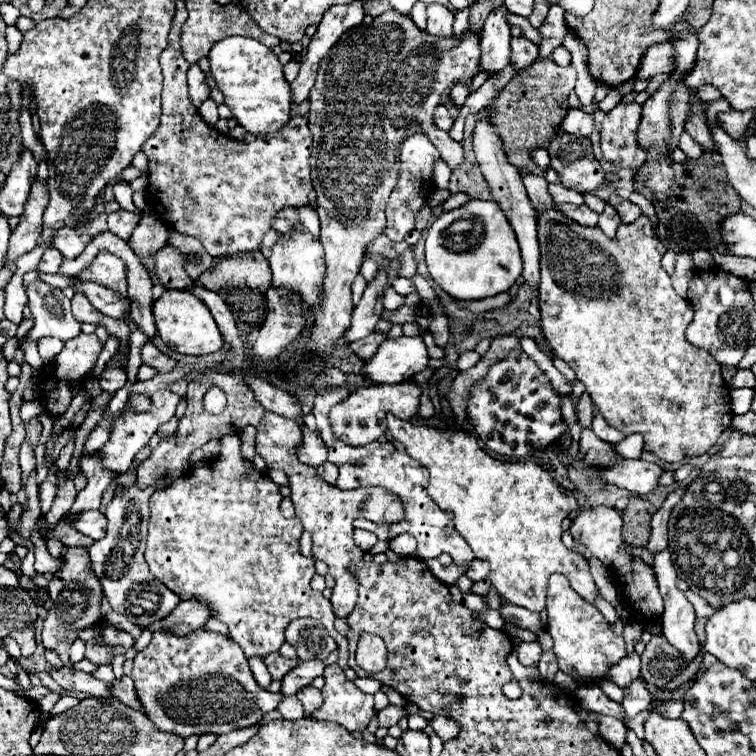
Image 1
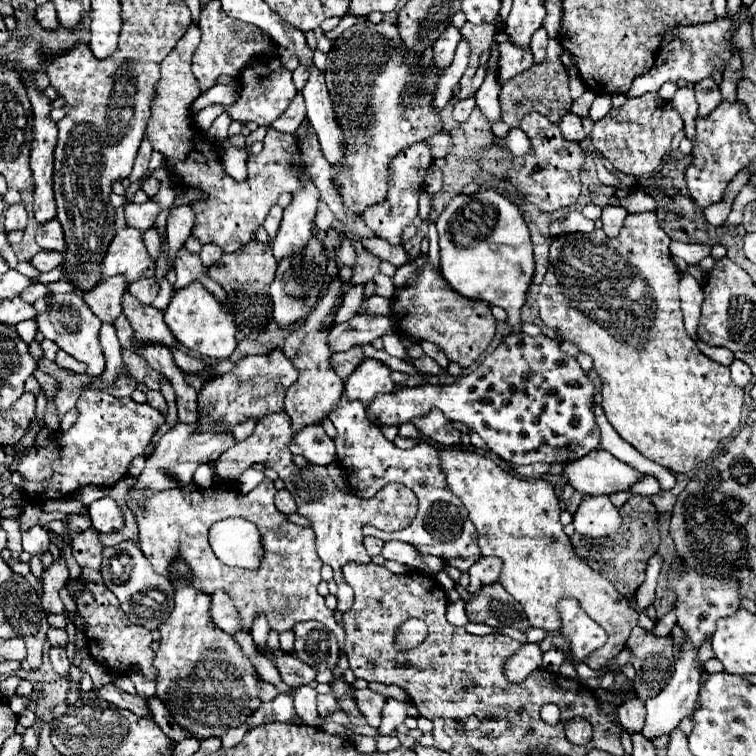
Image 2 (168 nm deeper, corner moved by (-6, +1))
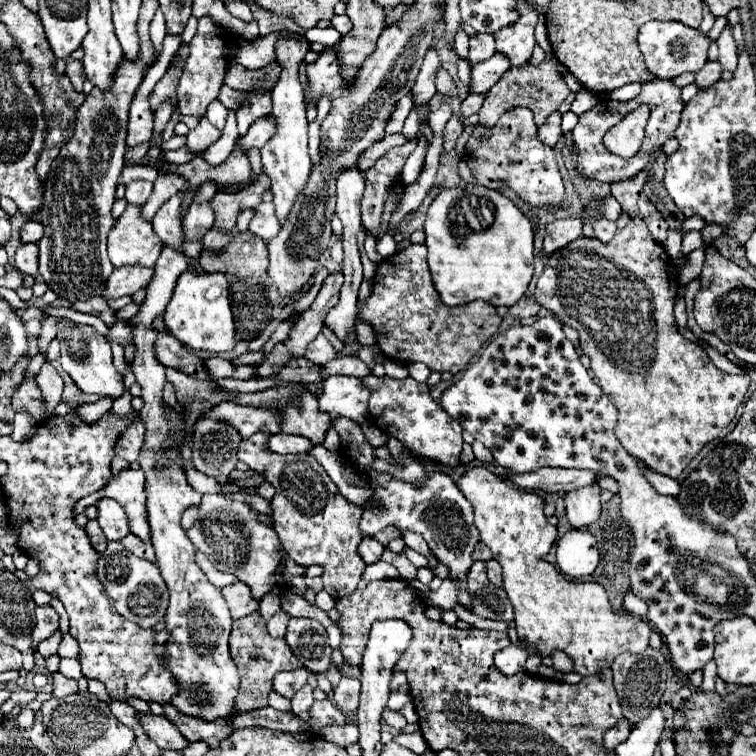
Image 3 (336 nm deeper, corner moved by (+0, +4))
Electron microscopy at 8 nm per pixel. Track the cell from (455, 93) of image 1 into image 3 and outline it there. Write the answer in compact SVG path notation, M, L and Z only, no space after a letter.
M476 33L470 37L470 57L468 63L480 63L494 55L494 35L492 33Z

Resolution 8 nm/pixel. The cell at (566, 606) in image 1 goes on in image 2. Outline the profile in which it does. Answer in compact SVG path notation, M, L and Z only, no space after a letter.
M562 598L558 602L558 612L562 620L560 636L568 642L570 652L560 666L560 674L566 678L576 678L576 664L584 662L594 650L604 646L608 634L580 608L576 598Z

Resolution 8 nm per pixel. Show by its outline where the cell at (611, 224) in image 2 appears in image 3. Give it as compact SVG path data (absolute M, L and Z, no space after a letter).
M598 219L594 223L594 237L602 243L608 243L616 233L616 223L608 221L608 219Z

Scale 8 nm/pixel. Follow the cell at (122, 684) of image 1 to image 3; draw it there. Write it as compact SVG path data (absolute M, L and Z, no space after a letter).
M164 705L166 719L172 721L180 733L192 743L192 741L206 741L210 747L216 747L222 739L230 737L234 733L234 727L228 719L218 717L216 721L200 721L200 717L188 717L174 709L174 705Z

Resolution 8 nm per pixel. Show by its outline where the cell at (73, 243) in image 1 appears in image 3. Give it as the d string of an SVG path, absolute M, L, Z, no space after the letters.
M26 221L20 229L22 243L38 243L42 235L44 235L44 227L40 227L38 221Z

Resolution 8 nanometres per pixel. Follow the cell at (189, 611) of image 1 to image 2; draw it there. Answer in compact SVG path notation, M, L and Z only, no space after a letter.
M218 590L218 592L212 594L210 618L212 618L212 622L214 622L220 630L224 630L224 632L228 632L228 634L234 634L234 632L240 630L240 628L238 628L238 614L234 612L234 604L232 604L232 600L226 596L226 592L222 592L222 590Z

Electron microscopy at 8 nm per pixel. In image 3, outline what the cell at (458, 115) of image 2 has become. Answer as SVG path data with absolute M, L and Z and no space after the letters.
M468 95L468 97L462 101L460 113L462 113L464 117L470 117L472 113L478 113L480 107L484 105L484 99L486 99L486 95Z

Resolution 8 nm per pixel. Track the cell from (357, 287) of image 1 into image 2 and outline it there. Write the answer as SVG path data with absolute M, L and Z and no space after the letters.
M352 286L343 298L343 304L334 318L335 324L342 324L358 314L362 303L363 286Z

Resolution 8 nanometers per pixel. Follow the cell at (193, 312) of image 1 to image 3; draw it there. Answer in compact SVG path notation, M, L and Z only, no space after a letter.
M184 271L178 277L174 295L164 311L164 323L170 329L170 333L190 349L202 349L212 353L232 351L236 345L236 329L224 273L196 275L192 271Z

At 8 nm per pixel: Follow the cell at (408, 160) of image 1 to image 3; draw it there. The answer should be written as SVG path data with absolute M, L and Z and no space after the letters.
M408 141L402 147L394 147L388 153L384 153L366 173L366 189L362 197L362 225L366 231L376 235L380 227L380 217L384 209L384 199L388 197L388 191L394 187L394 181L398 181L404 161L408 155L416 149L416 141Z

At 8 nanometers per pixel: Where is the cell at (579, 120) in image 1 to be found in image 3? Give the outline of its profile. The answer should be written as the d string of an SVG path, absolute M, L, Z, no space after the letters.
M554 111L554 113L546 119L546 123L538 127L538 139L540 139L544 145L554 147L556 143L560 143L560 139L562 139L560 119L562 119L562 115L560 115L558 111Z

